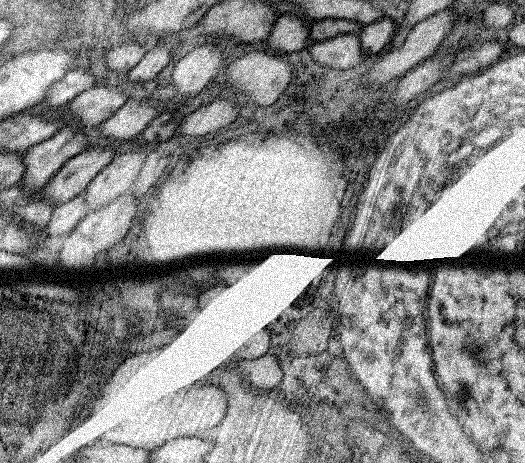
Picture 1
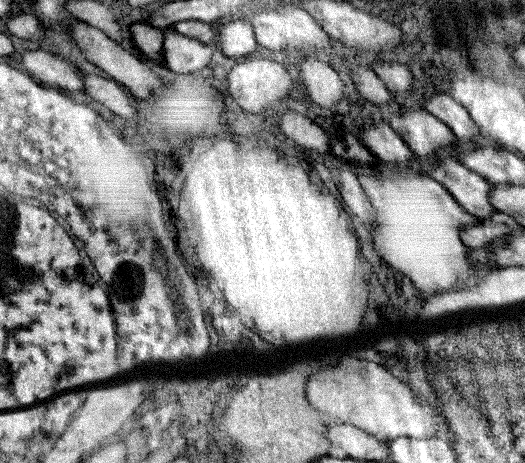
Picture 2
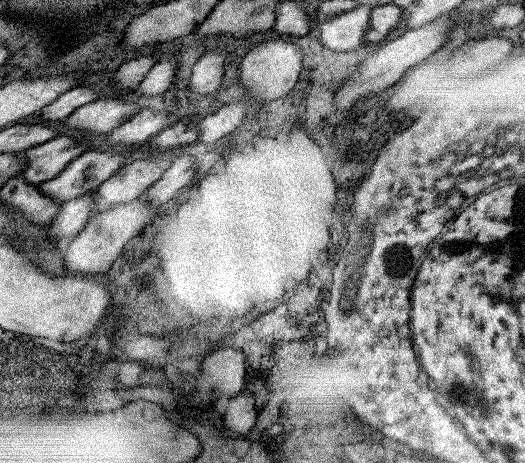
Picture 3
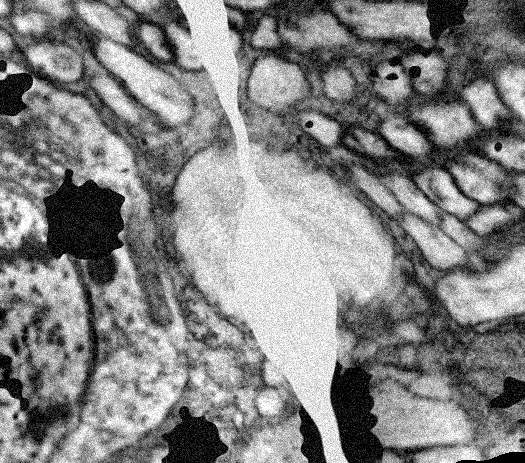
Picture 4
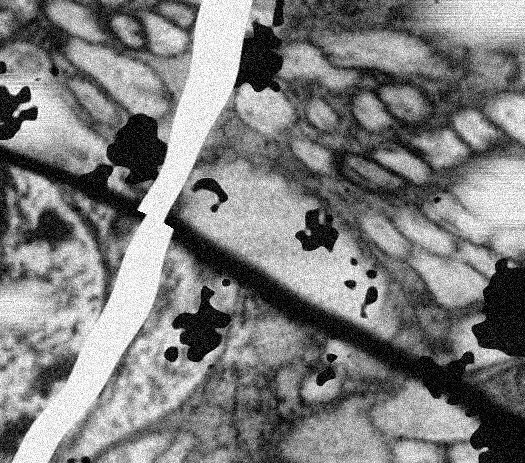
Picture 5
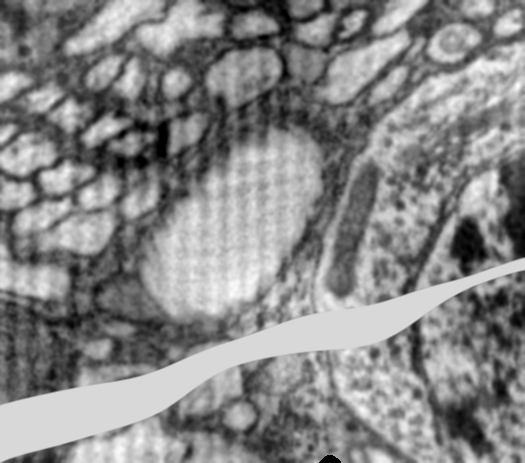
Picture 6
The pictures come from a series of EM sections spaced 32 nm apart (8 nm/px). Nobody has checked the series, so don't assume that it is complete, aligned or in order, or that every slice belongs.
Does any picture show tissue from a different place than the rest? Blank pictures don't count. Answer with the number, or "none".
none

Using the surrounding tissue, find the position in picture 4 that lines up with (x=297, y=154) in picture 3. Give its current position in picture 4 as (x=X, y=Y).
(x=213, y=162)

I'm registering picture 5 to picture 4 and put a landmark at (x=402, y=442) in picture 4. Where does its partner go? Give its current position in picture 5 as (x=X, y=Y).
(x=432, y=436)

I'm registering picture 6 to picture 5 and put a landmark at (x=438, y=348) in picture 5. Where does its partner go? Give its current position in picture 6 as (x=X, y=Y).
(x=92, y=290)

